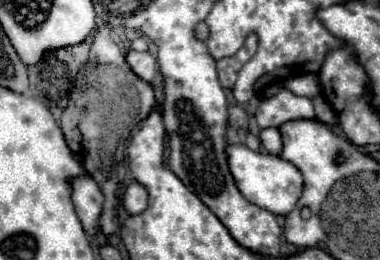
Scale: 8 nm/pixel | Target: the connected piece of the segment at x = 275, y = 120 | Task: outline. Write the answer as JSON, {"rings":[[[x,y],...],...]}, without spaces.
{"rings":[[[279,88],[277,94],[273,94],[267,100],[261,100],[255,114],[259,128],[271,128],[271,126],[279,128],[289,120],[301,120],[301,118],[315,118],[311,100],[293,96],[285,88]]]}

